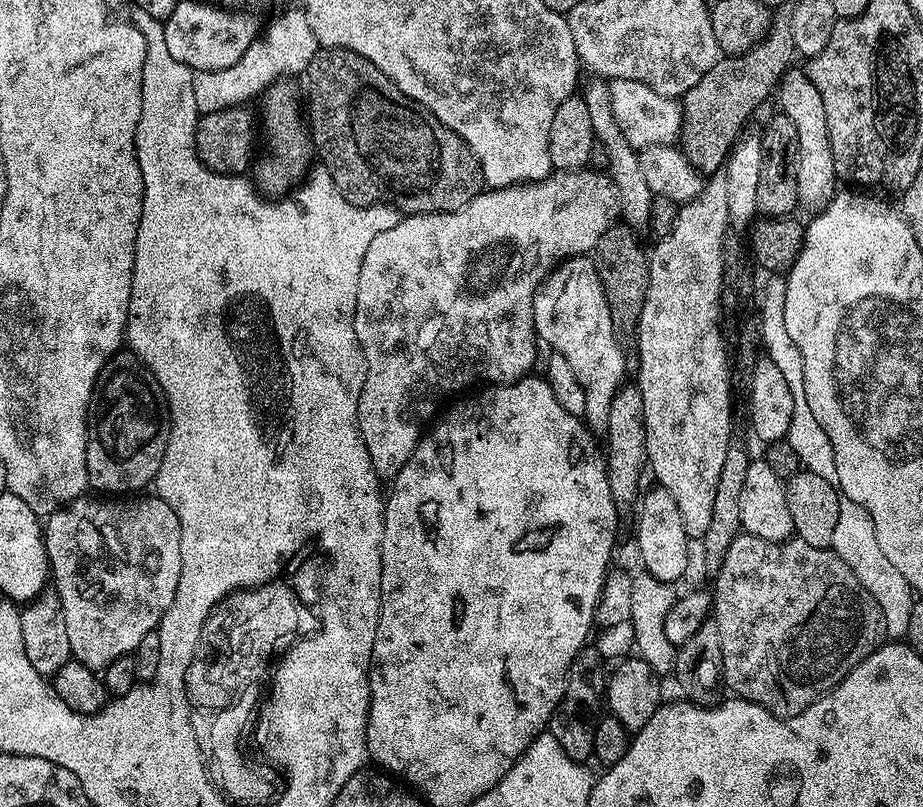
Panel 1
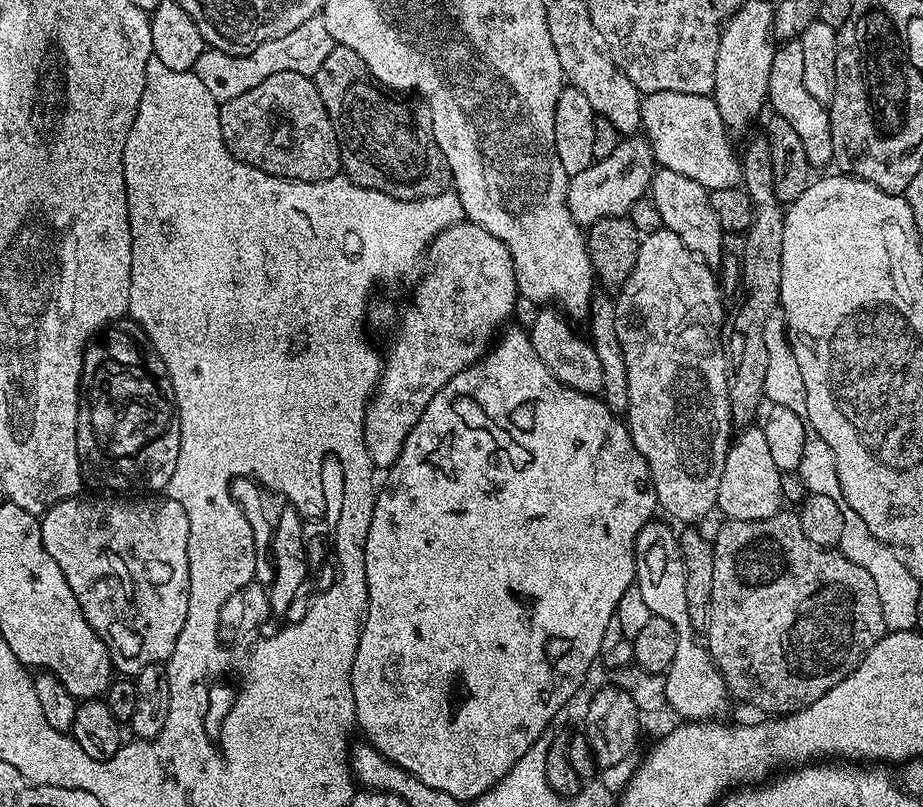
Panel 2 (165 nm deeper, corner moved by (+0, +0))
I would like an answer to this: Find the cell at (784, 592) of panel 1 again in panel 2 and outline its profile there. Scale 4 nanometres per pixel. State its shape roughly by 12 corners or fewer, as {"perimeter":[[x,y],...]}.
{"perimeter":[[795,511],[714,535],[706,647],[760,714],[886,635],[874,578]]}

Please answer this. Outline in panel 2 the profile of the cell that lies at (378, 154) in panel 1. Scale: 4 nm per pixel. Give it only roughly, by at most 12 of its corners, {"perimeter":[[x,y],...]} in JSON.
{"perimeter":[[333,46],[316,89],[343,175],[399,200],[449,191],[419,98]]}

